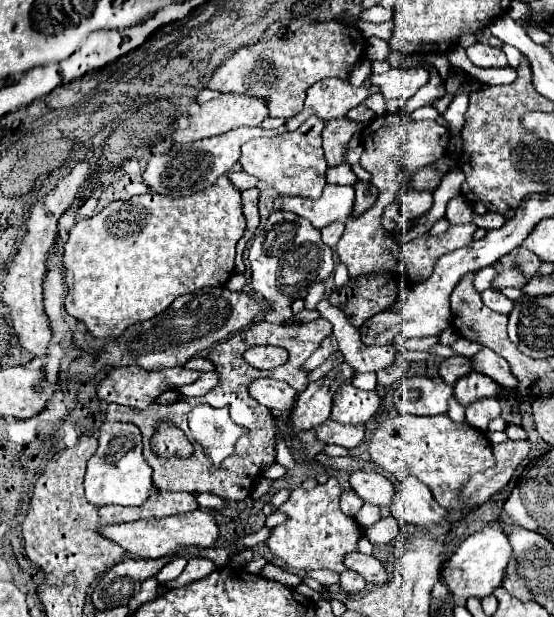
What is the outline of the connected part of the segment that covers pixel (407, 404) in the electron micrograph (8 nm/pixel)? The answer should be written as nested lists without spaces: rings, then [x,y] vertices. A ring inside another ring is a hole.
[[[403,376],[395,391],[395,407],[409,415],[439,415],[447,411],[453,387],[439,378]]]

